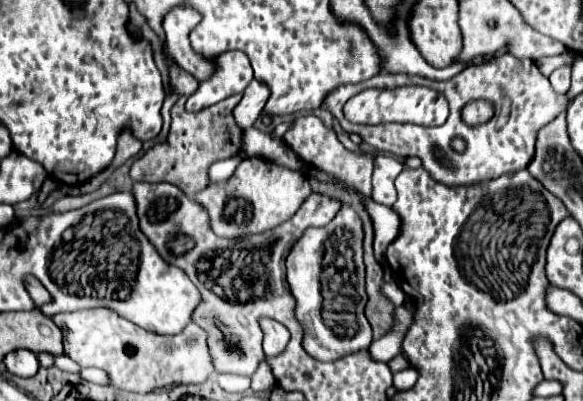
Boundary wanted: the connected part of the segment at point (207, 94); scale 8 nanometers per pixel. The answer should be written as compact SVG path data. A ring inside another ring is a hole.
M242 51L222 53L216 61L214 73L200 83L198 91L188 97L188 111L204 109L206 105L214 105L232 95L244 93L244 89L252 81L252 67Z

